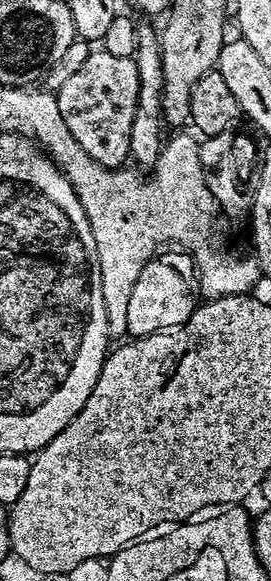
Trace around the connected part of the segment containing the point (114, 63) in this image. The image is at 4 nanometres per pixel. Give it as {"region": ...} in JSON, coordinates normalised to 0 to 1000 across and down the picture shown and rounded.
{"region":[[[384,86],[332,88],[321,107],[306,107],[306,114],[292,114],[292,122],[284,122],[262,134],[225,138],[218,148],[225,148],[225,153],[207,153],[203,158],[210,174],[218,176],[218,196],[232,196],[232,210],[247,210],[247,224],[262,224],[262,238],[277,238],[277,244],[292,244],[292,251],[306,251],[306,258],[321,258],[321,265],[332,269],[332,272],[343,274],[351,279],[365,279],[384,289],[443,291],[450,284],[458,284],[446,281],[454,281],[458,275],[472,277],[480,274],[476,260],[483,258],[483,210],[498,210],[498,182],[513,176],[513,120],[506,119],[502,102],[483,96],[472,96],[469,100],[424,100],[424,93],[395,93],[391,90],[384,90]]]}

